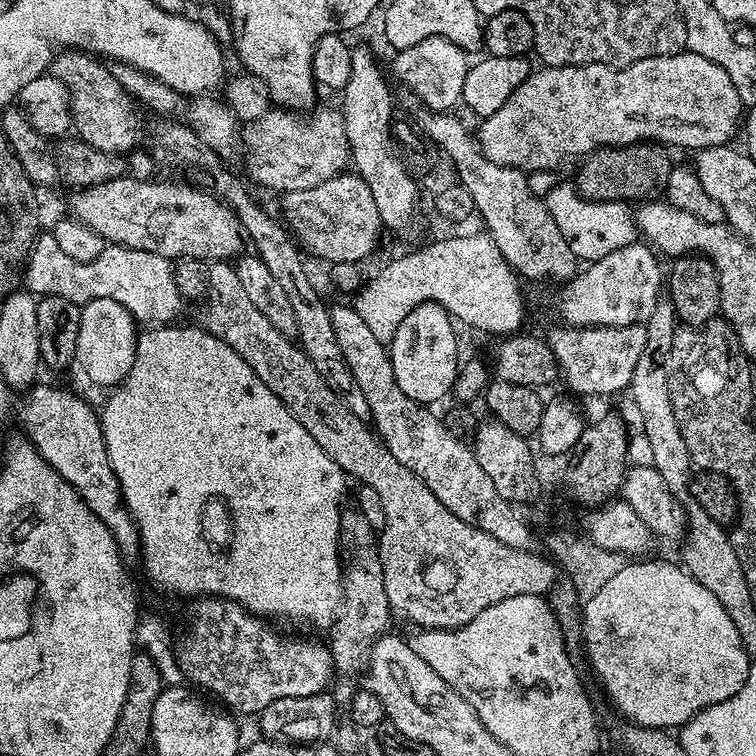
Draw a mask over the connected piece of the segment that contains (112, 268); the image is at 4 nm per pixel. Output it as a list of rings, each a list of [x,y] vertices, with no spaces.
[[[50,234],[37,235],[22,280],[27,291],[37,298],[57,296],[81,306],[98,298],[114,298],[114,302],[126,306],[133,318],[144,326],[171,325],[179,321],[176,319],[186,307],[184,295],[178,290],[176,269],[169,257],[121,244],[108,244],[94,262],[74,262],[74,258],[66,258]]]

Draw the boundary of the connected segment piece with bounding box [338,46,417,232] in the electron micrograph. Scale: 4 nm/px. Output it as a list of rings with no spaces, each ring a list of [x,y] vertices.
[[[353,47],[350,82],[346,82],[341,96],[344,97],[338,101],[338,107],[344,116],[351,167],[370,186],[381,225],[387,231],[389,228],[400,232],[416,216],[417,181],[404,168],[404,159],[392,134],[392,94],[370,49]]]

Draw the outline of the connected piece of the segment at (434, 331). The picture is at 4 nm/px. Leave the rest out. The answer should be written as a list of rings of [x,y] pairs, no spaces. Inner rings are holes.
[[[425,302],[414,306],[406,318],[398,326],[390,345],[390,355],[394,366],[394,378],[398,382],[398,390],[406,394],[406,398],[414,398],[422,406],[435,405],[435,400],[440,400],[444,395],[451,393],[456,387],[456,373],[461,367],[462,359],[456,353],[456,332],[452,329],[453,317],[443,303]]]

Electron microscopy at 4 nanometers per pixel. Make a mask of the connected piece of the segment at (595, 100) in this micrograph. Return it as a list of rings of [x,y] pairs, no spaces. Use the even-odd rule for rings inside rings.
[[[681,50],[671,54],[650,54],[646,58],[623,66],[613,66],[611,64],[567,64],[557,68],[540,66],[537,72],[536,69],[529,71],[528,76],[522,82],[522,86],[518,86],[518,90],[514,90],[514,94],[510,94],[510,98],[506,103],[499,110],[494,110],[494,114],[483,117],[479,124],[478,143],[480,151],[483,152],[487,160],[498,162],[502,166],[518,168],[525,174],[533,174],[532,172],[544,172],[547,168],[562,163],[563,160],[574,159],[573,161],[575,161],[577,158],[583,158],[595,148],[617,148],[627,144],[655,142],[671,146],[673,149],[676,147],[699,150],[710,146],[718,146],[719,144],[728,144],[731,141],[731,136],[738,132],[741,127],[742,105],[738,98],[738,90],[734,90],[734,82],[730,82],[730,74],[726,74],[726,70],[722,70],[722,66],[710,62],[710,58],[702,58],[702,54]]]

